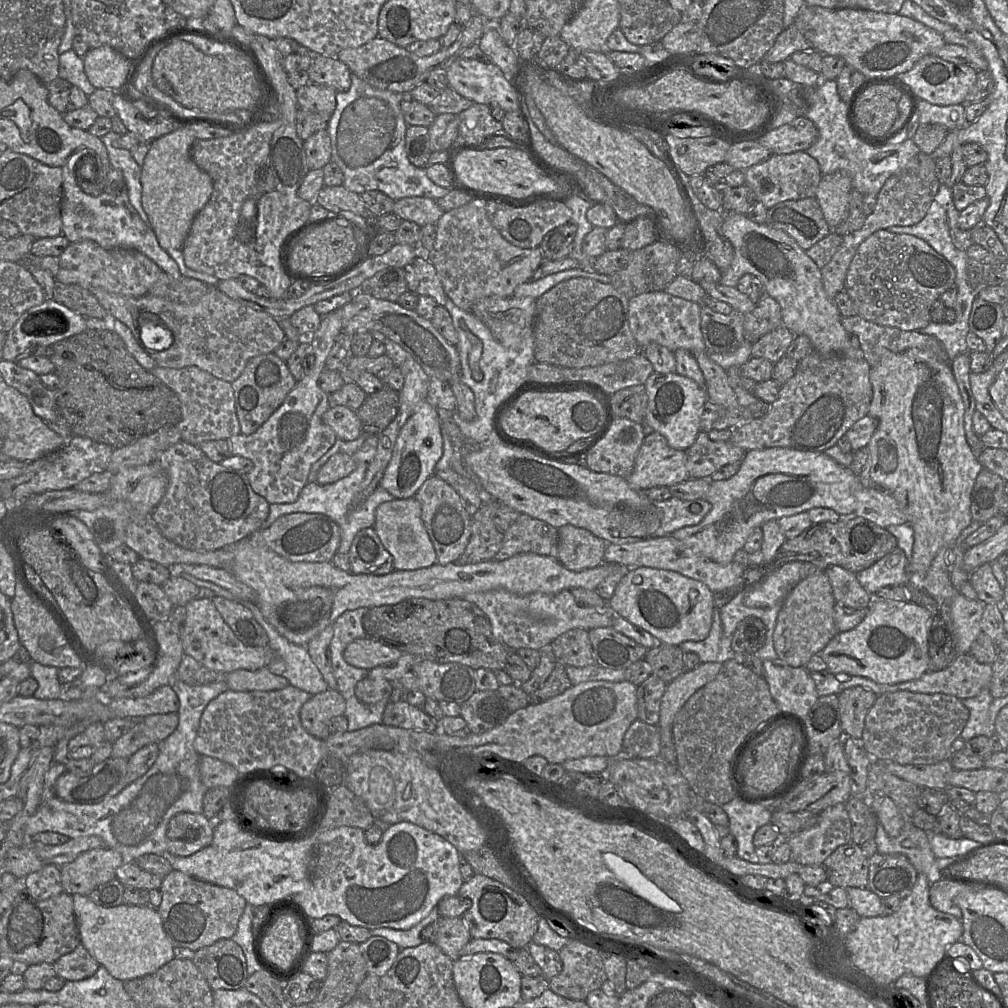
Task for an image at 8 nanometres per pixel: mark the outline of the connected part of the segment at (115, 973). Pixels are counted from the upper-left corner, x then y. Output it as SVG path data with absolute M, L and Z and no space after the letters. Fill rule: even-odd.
M73 894L72 898L81 945L116 979L128 981L144 977L174 959L174 946L164 930L157 909L150 904L121 904L106 908L81 894Z

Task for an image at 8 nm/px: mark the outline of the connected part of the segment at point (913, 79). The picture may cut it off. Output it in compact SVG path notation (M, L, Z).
M933 54L922 57L908 72L892 76L904 83L921 99L939 106L965 104L966 96L977 81L977 71L968 63L953 63Z

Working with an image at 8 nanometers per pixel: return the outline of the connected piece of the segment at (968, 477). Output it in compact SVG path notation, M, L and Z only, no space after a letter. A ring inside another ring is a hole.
M911 348L883 358L871 367L869 377L873 396L868 415L878 421L866 446L869 482L897 501L906 516L906 524L913 528L914 544L909 566L919 579L923 579L938 551L943 547L951 548L960 533L971 524L972 489L983 467L965 436L964 404L950 363L939 361L930 352Z

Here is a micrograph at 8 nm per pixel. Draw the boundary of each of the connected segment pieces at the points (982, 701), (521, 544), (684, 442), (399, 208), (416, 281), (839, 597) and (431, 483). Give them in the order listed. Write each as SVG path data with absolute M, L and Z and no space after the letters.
M988 688L983 689L977 696L961 700L963 705L969 710L969 719L962 730L960 737L969 741L976 736L995 735L995 724L990 722L989 708L993 697Z
M520 514L503 532L502 545L494 560L507 560L521 553L557 558L557 550L558 529L528 514Z
M652 373L645 382L648 405L643 426L649 426L661 434L668 445L676 450L690 448L700 432L700 417L707 402L706 389L677 373Z
M407 197L395 201L393 213L401 220L408 220L423 227L427 224L437 224L444 211L436 200L426 197Z
M425 255L417 256L403 269L409 291L417 296L430 296L437 305L445 306L448 297L435 267Z
M830 566L824 572L832 586L836 603L856 610L870 606L874 596L861 586L856 573L841 566Z
M437 475L430 476L415 496L421 505L421 519L433 544L437 563L455 563L464 553L471 536L471 515L467 512L459 494Z

